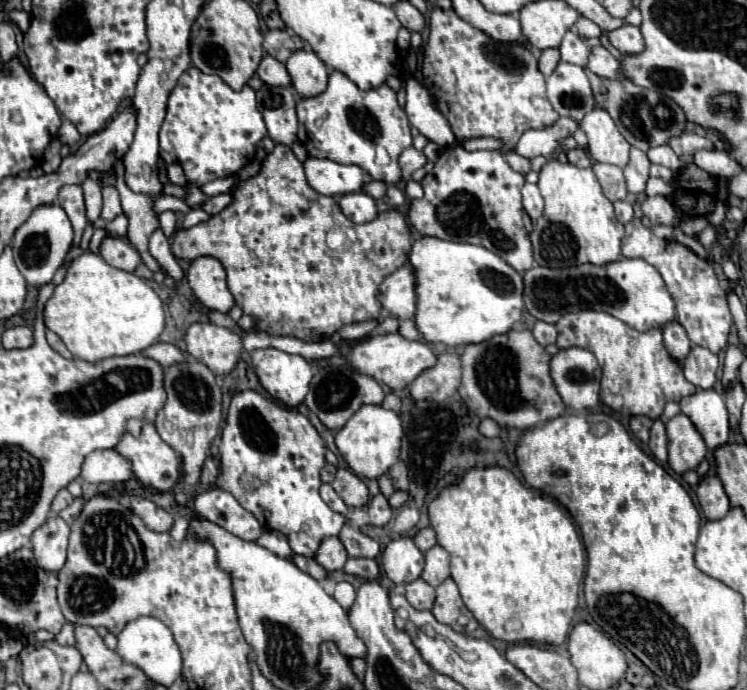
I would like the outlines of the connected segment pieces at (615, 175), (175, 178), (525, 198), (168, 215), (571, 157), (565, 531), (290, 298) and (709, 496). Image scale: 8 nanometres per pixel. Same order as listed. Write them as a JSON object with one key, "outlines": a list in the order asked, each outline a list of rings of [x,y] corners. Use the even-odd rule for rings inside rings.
{"outlines":[[[[594,164],[592,166],[602,190],[604,190],[604,196],[610,200],[610,202],[616,202],[616,200],[624,200],[626,198],[626,182],[624,182],[624,176],[622,176],[622,168],[614,166],[614,164]]],[[[170,164],[170,166],[166,168],[166,176],[168,176],[168,182],[170,182],[170,184],[186,186],[186,178],[184,178],[184,172],[182,172],[180,164]]],[[[524,184],[522,188],[522,206],[532,222],[536,222],[544,212],[544,200],[536,184]]],[[[165,211],[158,214],[158,219],[160,222],[160,227],[163,230],[166,237],[170,237],[176,230],[176,215],[173,211]]],[[[580,148],[568,150],[566,154],[568,154],[568,162],[572,162],[572,164],[576,164],[576,166],[580,166],[580,168],[590,168],[590,166],[592,166],[588,154],[586,154],[584,150],[580,150]]],[[[488,466],[488,468],[470,468],[468,472],[464,472],[464,476],[460,476],[454,484],[446,486],[430,504],[428,504],[428,518],[430,518],[430,526],[436,532],[436,540],[438,544],[448,550],[450,554],[450,570],[452,570],[452,578],[456,580],[458,588],[460,588],[460,596],[466,604],[466,608],[474,614],[474,618],[480,622],[482,628],[486,628],[488,632],[492,632],[496,638],[506,640],[506,642],[518,642],[518,640],[532,640],[532,642],[542,642],[542,644],[562,644],[568,638],[568,632],[572,628],[572,618],[578,606],[578,590],[580,590],[580,582],[584,580],[584,570],[586,570],[586,556],[584,556],[584,546],[582,540],[570,520],[570,516],[552,500],[540,496],[538,492],[526,488],[508,468],[502,466]]],[[[276,146],[270,152],[256,176],[238,184],[234,202],[208,222],[192,228],[180,228],[174,234],[172,254],[192,262],[198,256],[218,258],[228,274],[228,288],[244,314],[256,318],[256,330],[276,336],[296,336],[304,342],[316,342],[332,336],[342,324],[374,320],[380,316],[380,302],[376,300],[378,284],[408,262],[412,246],[410,228],[398,210],[384,210],[372,222],[354,224],[348,220],[332,196],[322,196],[310,188],[304,176],[302,162],[294,156],[290,146]],[[334,226],[352,226],[356,230],[356,244],[350,250],[336,252],[326,246],[326,232]]],[[[704,476],[698,484],[696,496],[698,496],[702,512],[708,520],[720,520],[730,510],[730,500],[728,500],[718,476]]]]}

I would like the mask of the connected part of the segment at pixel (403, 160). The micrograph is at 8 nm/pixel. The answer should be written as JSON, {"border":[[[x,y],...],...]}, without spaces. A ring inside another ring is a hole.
{"border":[[[410,146],[410,148],[404,148],[404,152],[398,158],[398,164],[402,168],[402,178],[410,180],[414,170],[418,170],[418,168],[422,168],[426,164],[426,156]]]}

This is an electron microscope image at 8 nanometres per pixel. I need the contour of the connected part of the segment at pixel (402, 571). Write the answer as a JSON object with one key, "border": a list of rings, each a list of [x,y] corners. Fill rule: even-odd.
{"border":[[[398,538],[384,548],[382,566],[394,584],[408,584],[420,576],[424,554],[416,548],[412,538]]]}

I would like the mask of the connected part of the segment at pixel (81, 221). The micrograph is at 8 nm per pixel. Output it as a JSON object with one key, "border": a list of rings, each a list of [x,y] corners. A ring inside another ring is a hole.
{"border":[[[64,186],[58,194],[58,204],[66,210],[72,226],[74,226],[74,244],[80,244],[84,226],[86,226],[86,208],[84,208],[84,192],[80,186]]]}

